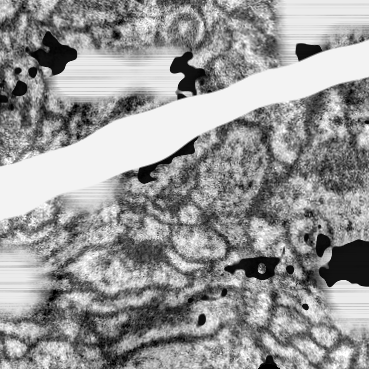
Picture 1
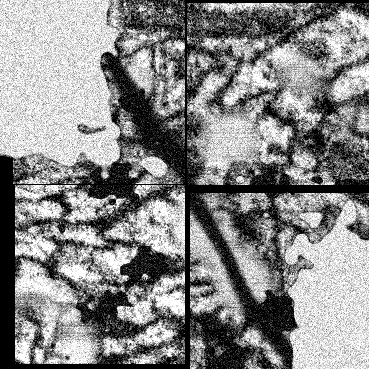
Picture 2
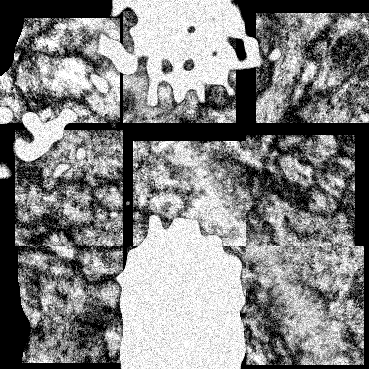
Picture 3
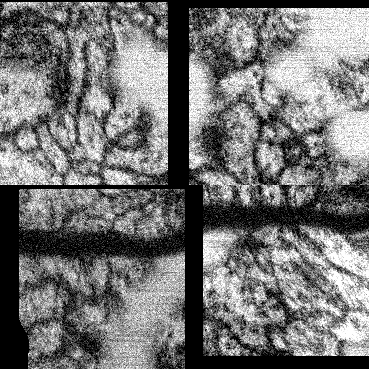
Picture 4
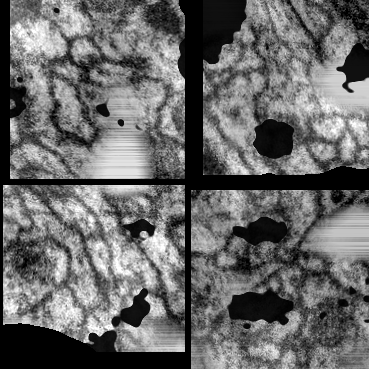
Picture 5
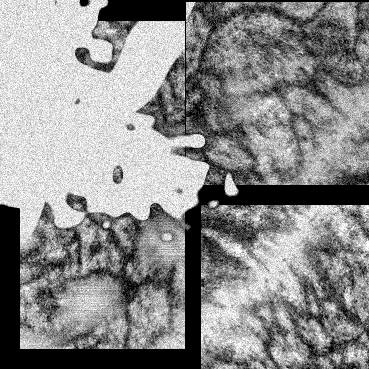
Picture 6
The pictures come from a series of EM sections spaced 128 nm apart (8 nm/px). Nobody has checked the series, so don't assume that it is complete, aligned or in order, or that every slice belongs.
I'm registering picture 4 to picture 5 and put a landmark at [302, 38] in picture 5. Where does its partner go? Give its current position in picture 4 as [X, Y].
[316, 238]

